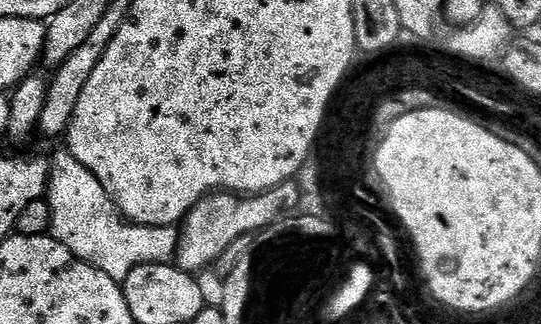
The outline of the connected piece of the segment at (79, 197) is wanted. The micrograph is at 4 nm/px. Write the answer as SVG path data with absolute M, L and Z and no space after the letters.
M62 148L50 158L50 182L44 200L50 205L50 234L68 252L92 264L100 272L124 279L134 266L149 262L170 262L178 248L178 230L173 226L140 226L131 224L118 212L106 190L76 160L69 149Z

